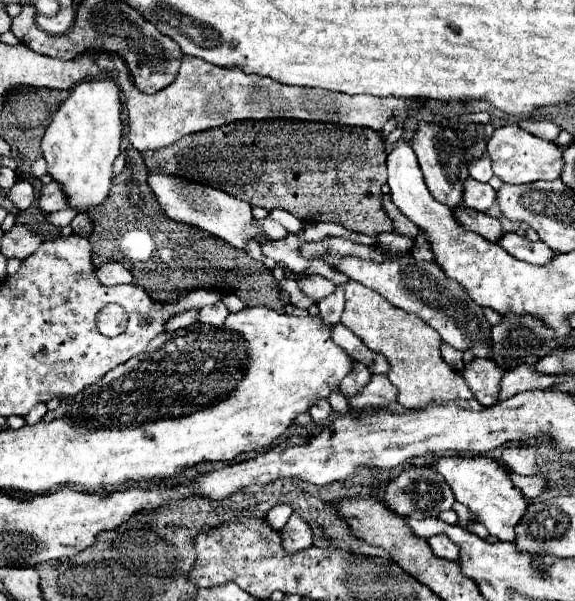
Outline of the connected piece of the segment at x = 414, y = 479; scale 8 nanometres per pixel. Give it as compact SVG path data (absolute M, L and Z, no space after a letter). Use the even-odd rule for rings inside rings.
M412 467L408 471L402 471L398 477L394 477L388 487L386 487L386 497L384 503L386 507L400 515L400 517L414 517L414 519L426 519L426 517L436 517L440 511L452 509L454 505L454 495L448 487L448 483L430 467Z

